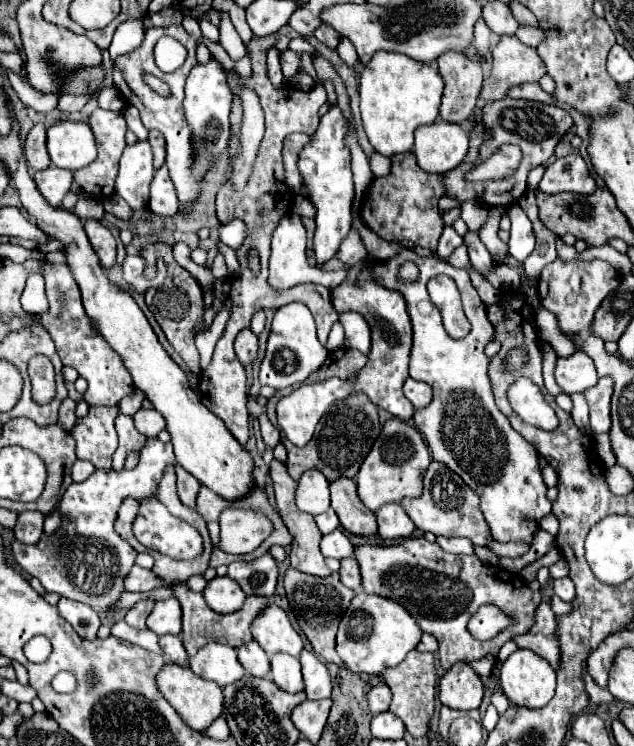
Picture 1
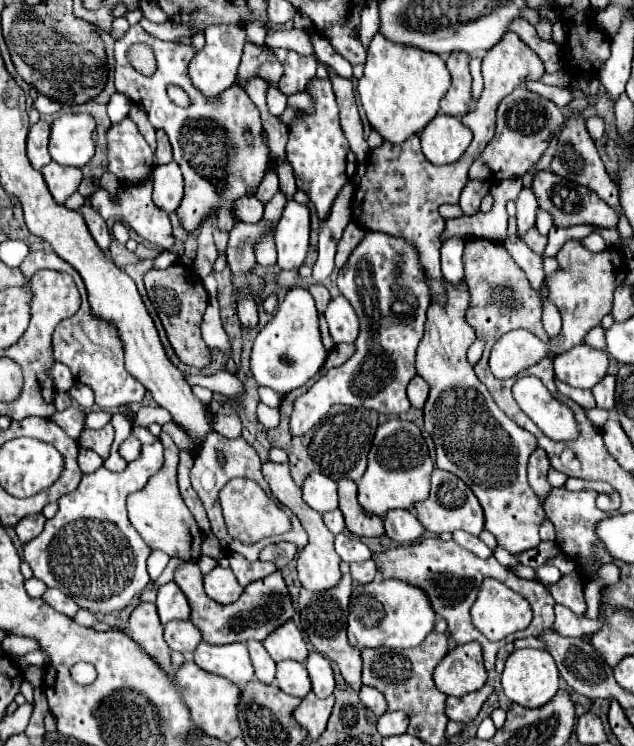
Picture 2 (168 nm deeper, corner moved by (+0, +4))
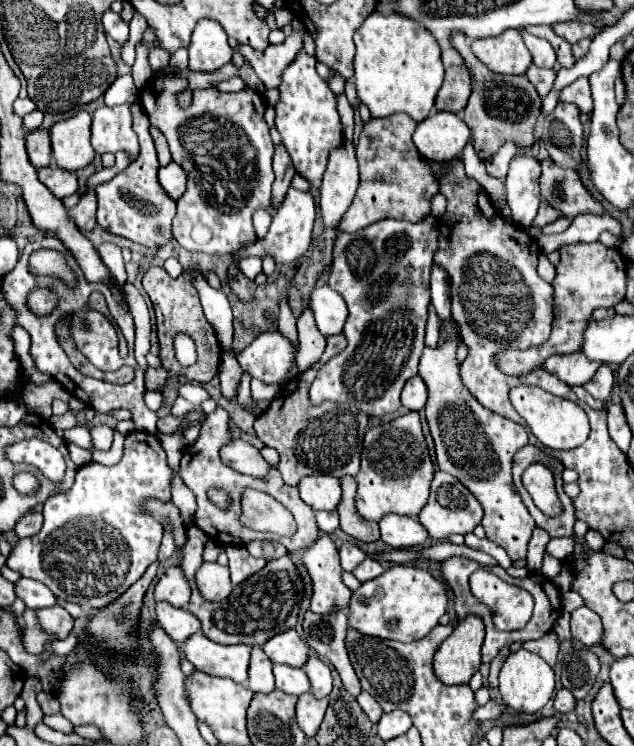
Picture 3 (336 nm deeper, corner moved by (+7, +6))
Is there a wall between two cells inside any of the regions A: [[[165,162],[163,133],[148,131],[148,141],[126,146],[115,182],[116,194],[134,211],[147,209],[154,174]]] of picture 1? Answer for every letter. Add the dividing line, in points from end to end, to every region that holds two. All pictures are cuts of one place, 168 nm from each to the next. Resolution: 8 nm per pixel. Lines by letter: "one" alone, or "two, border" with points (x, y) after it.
A: two, border (148, 141), (151, 148), (152, 166), (155, 170)

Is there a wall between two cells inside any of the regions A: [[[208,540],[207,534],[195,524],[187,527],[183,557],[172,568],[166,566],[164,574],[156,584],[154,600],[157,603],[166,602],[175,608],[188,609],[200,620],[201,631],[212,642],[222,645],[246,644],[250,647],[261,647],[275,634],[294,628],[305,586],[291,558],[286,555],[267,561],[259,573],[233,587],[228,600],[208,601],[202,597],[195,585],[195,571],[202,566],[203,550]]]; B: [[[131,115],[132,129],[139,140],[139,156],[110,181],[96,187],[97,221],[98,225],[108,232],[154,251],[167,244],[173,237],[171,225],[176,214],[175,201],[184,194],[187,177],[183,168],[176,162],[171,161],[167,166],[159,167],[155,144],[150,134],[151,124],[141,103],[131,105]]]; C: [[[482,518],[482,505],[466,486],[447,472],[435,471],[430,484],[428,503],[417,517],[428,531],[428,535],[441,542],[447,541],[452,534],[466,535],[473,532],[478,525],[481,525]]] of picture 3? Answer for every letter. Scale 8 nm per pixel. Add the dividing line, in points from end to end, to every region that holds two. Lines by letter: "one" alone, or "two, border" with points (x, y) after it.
A: two, border (178, 563), (190, 588), (187, 608)
B: two, border (159, 167), (156, 174), (157, 182), (174, 201)
C: one

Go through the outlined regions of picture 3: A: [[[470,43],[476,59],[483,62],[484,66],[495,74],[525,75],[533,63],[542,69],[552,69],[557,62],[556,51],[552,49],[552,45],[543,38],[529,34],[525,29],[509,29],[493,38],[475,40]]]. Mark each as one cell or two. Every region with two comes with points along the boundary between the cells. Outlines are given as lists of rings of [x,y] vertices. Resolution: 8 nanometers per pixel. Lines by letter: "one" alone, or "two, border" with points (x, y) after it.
A: two, border (519, 29), (518, 33), (533, 62)

